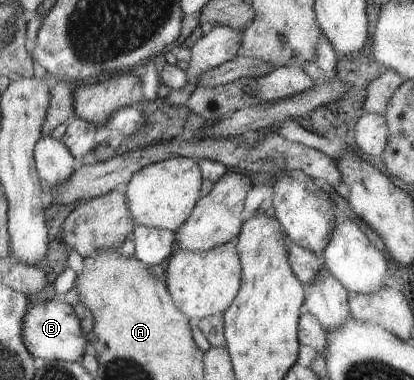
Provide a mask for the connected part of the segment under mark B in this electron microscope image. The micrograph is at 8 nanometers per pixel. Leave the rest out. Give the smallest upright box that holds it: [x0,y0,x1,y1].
[23,296,91,362]

